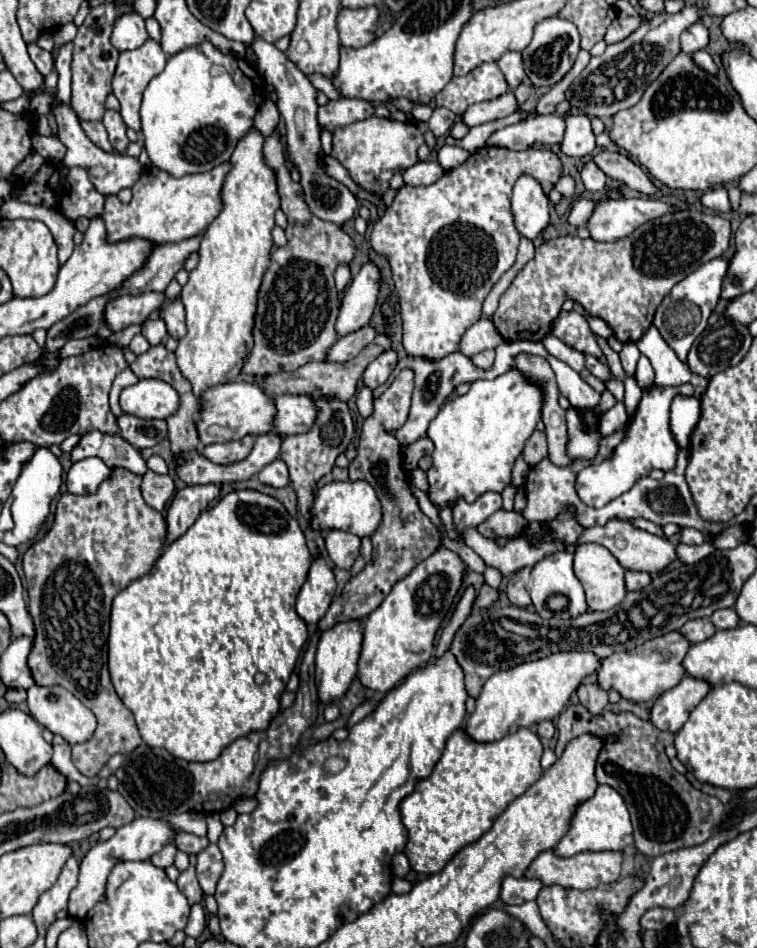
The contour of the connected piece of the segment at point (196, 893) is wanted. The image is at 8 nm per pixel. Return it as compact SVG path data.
M190 855L190 867L188 867L186 871L182 871L180 877L176 879L178 889L186 895L186 899L188 899L190 905L194 905L194 903L202 903L202 899L204 899L204 891L202 891L200 885L198 885L194 865L196 865L196 855Z

